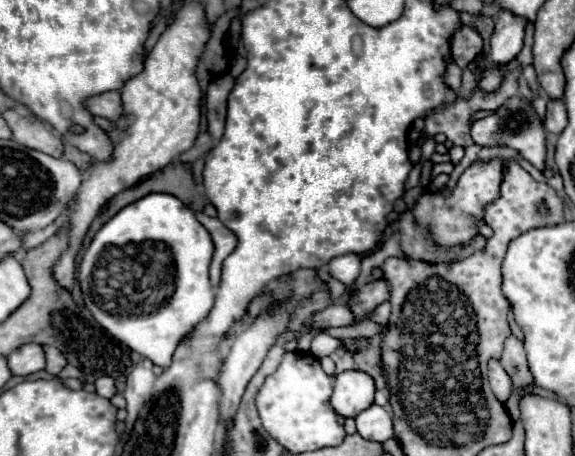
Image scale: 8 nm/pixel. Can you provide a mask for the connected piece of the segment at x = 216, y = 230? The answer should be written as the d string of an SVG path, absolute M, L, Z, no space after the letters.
M202 212L196 214L198 222L210 232L212 242L214 242L214 256L212 256L212 264L210 264L210 282L214 288L218 288L220 282L220 268L224 258L234 250L236 246L236 236L218 220L218 218L208 218Z

